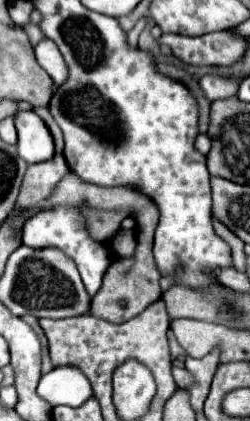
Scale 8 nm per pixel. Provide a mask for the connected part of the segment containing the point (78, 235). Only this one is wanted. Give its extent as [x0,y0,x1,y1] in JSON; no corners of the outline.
[22,206,114,298]

